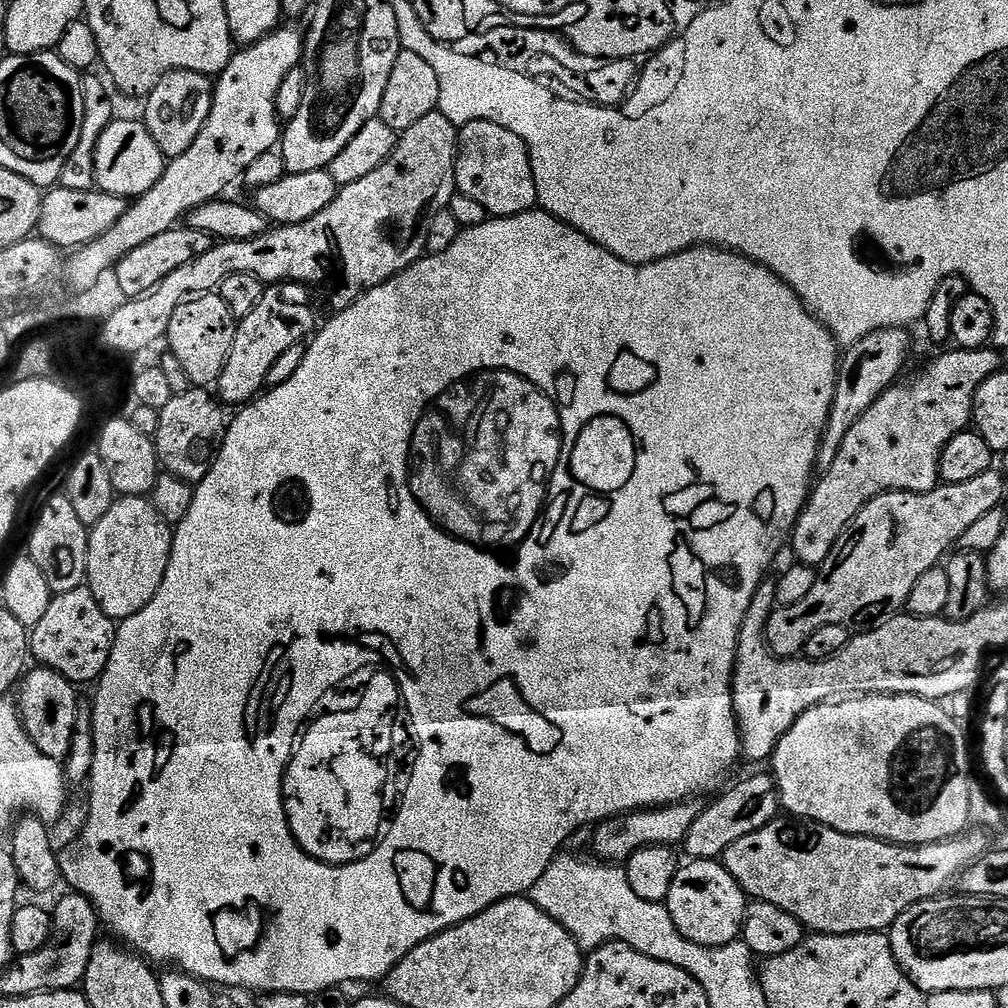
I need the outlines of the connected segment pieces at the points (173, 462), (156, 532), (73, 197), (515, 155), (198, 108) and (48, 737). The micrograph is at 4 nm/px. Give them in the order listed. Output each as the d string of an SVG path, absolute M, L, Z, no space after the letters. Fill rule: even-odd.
M192 386L186 393L173 395L170 402L160 409L160 421L154 437L156 459L163 471L170 472L190 485L197 485L212 468L224 436L228 433L229 417L224 417L225 405L211 391Z
M125 496L117 499L110 506L110 514L102 518L102 522L91 525L88 533L88 578L86 586L94 594L98 606L113 622L119 622L138 614L154 594L158 594L158 586L162 586L162 578L166 578L166 566L172 553L173 529L158 514L151 499L143 496Z
M53 186L43 193L40 202L39 239L61 250L75 250L110 230L110 226L114 226L114 222L122 218L128 205L129 201L123 196L93 189Z
M475 120L459 129L456 187L459 195L474 198L474 202L486 206L492 218L530 212L538 204L528 147L522 138L518 138L518 134L489 120Z
M174 70L167 72L143 101L142 119L164 157L181 156L190 150L194 138L198 138L198 130L202 130L202 126L206 126L206 118L210 118L213 87L209 77L190 70Z
M36 666L21 679L18 685L19 692L20 717L23 718L24 728L32 741L42 750L42 754L61 762L67 760L76 729L76 715L82 707L81 701L76 701L77 685L53 668Z

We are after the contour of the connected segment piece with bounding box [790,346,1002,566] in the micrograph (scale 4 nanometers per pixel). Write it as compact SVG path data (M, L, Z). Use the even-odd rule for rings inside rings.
M995 347L956 348L952 352L944 352L937 360L932 360L913 380L905 379L887 388L870 410L854 422L850 434L846 434L846 442L842 442L842 450L838 450L838 458L834 458L834 466L823 473L815 481L808 497L807 504L800 511L800 517L790 537L790 548L796 551L795 559L801 564L824 566L832 547L838 542L841 534L848 529L854 517L859 514L876 496L884 492L929 492L941 483L940 452L959 432L965 431L972 424L972 407L974 394L986 378L1001 371L1001 353Z

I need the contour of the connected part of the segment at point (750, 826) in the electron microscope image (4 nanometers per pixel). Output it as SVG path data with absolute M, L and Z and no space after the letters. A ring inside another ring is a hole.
M748 776L741 784L734 785L725 796L718 797L705 812L704 809L697 811L688 837L682 841L682 848L689 852L692 860L716 860L723 857L727 848L738 842L738 838L746 838L746 834L777 819L781 808L775 776Z

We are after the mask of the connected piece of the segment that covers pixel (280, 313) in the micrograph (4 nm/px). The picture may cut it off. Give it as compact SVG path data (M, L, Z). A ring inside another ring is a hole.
M291 282L265 287L262 302L258 302L258 306L237 323L234 346L218 381L218 396L225 405L243 406L261 395L268 384L270 366L274 366L290 346L307 341L317 331L318 319L308 301L308 292L305 285Z

